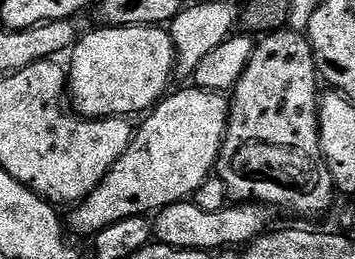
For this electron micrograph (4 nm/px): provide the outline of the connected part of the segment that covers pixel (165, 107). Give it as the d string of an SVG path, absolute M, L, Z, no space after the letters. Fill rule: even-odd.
M175 90L166 93L165 97L144 115L145 123L136 127L133 142L127 152L101 181L99 188L95 188L95 192L91 192L82 202L72 207L73 215L67 218L67 226L74 235L96 236L99 231L111 228L111 224L119 224L119 220L149 216L162 210L164 206L192 199L198 188L216 171L217 158L221 154L225 129L229 123L230 99L224 93L212 90Z

